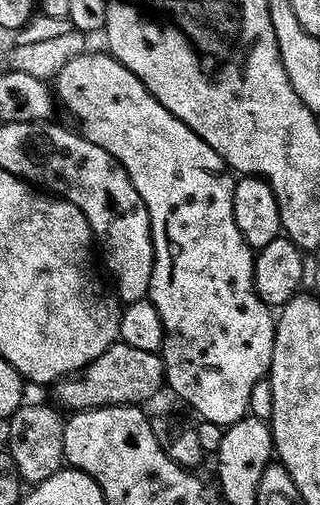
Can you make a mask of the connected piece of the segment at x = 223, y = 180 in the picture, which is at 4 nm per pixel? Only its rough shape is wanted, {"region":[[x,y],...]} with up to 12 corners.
{"region":[[103,50],[54,99],[148,210],[164,381],[249,414],[276,321],[224,159]]}

